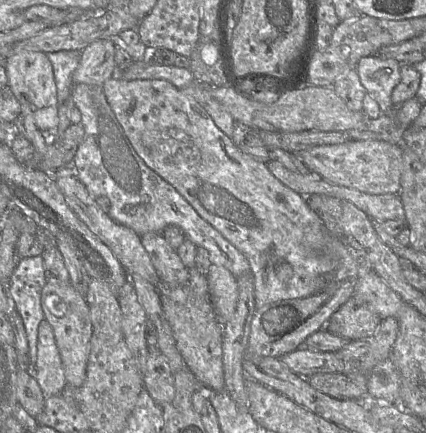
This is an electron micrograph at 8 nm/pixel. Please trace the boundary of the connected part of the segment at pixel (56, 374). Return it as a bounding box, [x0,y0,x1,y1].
[33,319,67,398]

